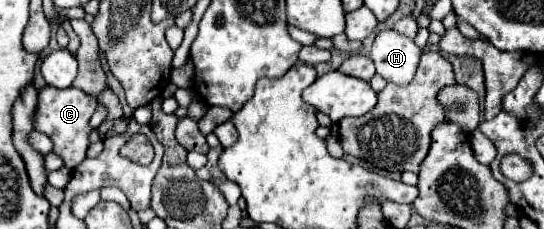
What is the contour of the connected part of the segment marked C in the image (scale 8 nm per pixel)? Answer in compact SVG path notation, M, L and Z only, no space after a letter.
M44 87L38 95L38 109L36 109L36 129L52 137L54 141L54 153L58 153L64 159L64 165L68 169L74 169L86 159L88 149L88 137L92 133L90 117L96 109L96 97L84 93L82 89L68 87L68 89L54 89Z

